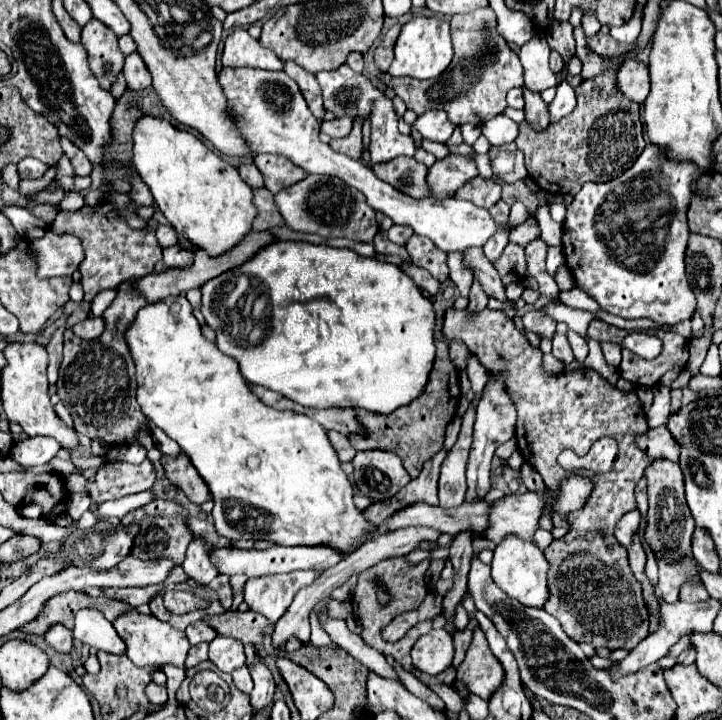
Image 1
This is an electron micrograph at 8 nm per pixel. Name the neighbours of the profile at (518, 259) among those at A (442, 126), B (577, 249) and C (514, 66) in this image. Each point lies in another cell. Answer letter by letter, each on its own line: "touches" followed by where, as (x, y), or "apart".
A: apart
B: apart
C: apart

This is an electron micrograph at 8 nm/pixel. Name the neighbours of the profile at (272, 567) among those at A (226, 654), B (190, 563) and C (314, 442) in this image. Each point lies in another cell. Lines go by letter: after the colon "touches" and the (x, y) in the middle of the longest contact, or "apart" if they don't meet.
A: apart
B: touches (211, 561)
C: touches (311, 545)

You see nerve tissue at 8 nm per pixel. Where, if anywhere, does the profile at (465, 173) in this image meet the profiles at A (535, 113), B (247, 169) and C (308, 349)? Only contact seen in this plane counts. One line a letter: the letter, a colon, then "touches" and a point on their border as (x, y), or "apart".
A: apart
B: apart
C: apart

